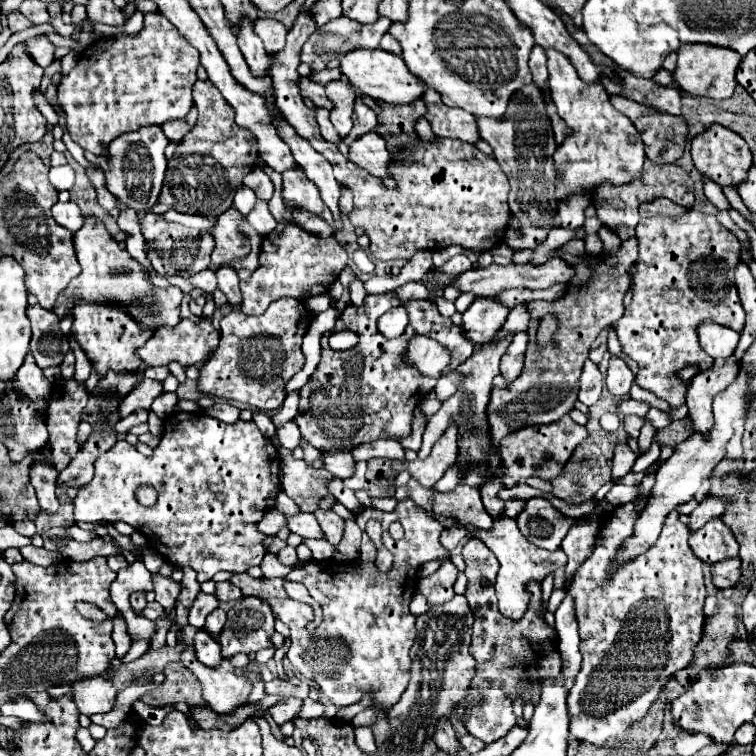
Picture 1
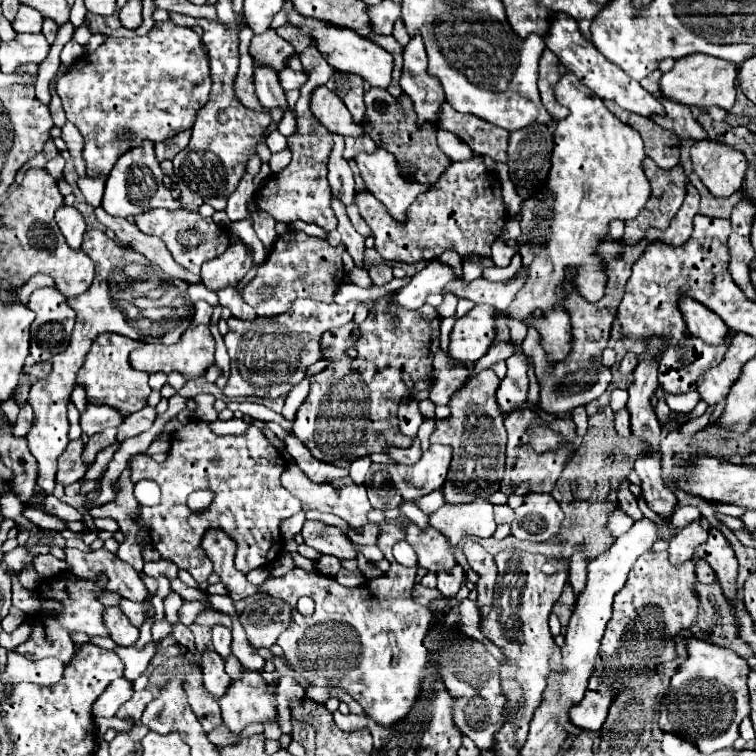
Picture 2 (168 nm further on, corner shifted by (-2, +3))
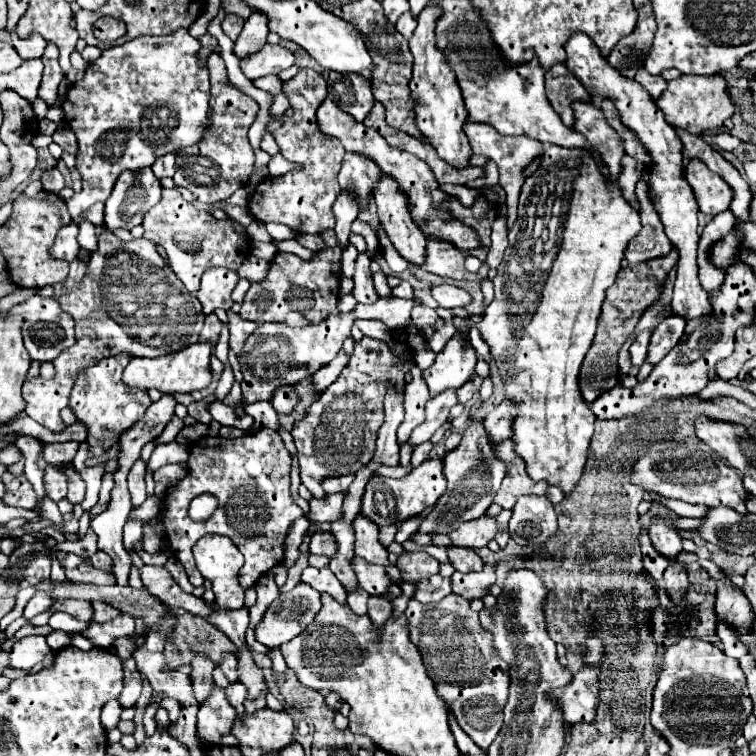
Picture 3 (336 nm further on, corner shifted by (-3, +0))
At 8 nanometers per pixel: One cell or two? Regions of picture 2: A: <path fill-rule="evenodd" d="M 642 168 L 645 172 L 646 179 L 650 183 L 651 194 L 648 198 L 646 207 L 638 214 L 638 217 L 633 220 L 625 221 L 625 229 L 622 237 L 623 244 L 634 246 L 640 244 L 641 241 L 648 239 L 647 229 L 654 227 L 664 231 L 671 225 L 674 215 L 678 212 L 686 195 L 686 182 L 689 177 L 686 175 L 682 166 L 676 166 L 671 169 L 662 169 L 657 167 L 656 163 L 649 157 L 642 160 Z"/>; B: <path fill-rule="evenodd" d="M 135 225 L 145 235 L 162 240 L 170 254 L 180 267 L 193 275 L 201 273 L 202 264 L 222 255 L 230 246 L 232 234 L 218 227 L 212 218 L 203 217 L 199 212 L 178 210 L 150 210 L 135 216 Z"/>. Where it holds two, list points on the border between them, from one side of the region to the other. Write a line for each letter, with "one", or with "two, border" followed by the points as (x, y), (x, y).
A: one
B: one

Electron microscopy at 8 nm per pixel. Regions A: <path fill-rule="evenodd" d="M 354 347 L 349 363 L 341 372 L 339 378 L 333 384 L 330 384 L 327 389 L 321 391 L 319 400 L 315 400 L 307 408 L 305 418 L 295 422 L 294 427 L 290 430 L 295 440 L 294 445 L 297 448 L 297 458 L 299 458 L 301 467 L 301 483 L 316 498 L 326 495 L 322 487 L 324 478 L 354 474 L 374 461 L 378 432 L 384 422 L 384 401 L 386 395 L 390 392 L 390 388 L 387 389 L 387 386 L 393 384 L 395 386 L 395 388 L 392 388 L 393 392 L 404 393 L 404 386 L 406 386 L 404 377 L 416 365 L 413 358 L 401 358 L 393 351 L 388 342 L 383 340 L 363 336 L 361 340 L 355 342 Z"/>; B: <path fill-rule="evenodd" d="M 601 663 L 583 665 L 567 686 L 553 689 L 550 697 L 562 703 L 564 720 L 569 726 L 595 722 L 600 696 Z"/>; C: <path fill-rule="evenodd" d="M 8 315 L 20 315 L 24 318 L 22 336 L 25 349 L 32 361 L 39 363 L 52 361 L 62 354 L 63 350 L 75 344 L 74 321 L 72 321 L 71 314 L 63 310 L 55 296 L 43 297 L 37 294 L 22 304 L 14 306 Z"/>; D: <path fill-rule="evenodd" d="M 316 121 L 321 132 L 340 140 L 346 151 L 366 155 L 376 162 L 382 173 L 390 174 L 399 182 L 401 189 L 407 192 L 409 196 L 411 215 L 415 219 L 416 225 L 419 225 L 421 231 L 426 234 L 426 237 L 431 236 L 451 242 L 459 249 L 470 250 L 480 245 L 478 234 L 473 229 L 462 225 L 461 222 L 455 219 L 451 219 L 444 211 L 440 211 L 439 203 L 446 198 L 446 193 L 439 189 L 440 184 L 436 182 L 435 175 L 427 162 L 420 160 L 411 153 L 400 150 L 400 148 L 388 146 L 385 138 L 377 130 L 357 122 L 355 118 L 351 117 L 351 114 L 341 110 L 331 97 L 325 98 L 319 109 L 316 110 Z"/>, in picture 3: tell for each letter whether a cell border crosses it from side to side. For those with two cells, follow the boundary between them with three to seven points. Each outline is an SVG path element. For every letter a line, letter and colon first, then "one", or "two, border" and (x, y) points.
A: one
B: one
C: one
D: one

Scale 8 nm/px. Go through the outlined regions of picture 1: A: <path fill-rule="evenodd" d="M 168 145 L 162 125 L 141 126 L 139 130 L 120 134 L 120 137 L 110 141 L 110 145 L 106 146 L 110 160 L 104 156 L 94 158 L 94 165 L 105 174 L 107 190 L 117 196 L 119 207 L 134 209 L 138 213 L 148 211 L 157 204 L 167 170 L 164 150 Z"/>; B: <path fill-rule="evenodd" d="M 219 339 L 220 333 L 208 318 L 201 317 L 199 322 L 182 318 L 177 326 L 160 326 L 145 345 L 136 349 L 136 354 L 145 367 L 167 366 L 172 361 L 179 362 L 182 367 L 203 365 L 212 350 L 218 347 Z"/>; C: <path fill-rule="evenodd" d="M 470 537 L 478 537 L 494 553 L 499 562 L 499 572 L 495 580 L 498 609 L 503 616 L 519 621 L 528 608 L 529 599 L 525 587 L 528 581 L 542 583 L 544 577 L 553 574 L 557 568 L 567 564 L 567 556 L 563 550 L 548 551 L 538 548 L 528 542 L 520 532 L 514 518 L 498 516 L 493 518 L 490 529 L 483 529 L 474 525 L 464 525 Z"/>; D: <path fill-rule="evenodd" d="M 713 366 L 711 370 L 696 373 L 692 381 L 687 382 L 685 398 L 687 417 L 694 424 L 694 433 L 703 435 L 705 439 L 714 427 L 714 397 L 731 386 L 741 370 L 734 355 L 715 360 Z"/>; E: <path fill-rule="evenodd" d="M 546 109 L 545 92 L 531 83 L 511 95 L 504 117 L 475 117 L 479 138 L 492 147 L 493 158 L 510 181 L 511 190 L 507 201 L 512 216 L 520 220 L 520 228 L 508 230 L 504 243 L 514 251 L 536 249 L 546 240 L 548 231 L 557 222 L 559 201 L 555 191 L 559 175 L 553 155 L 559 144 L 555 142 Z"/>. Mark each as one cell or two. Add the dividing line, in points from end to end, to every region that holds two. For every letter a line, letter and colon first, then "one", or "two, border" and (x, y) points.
A: one
B: one
C: one
D: one
E: one

